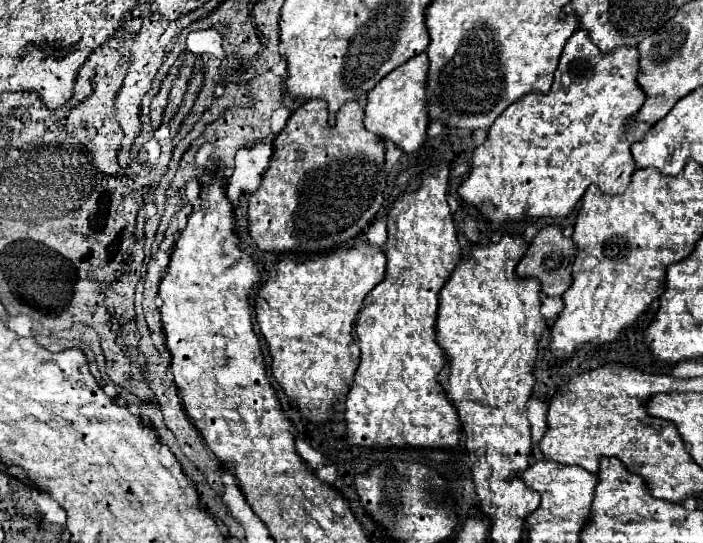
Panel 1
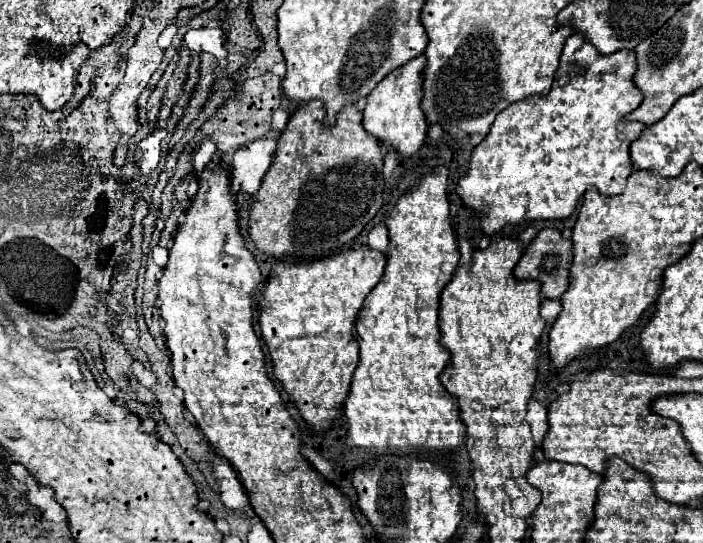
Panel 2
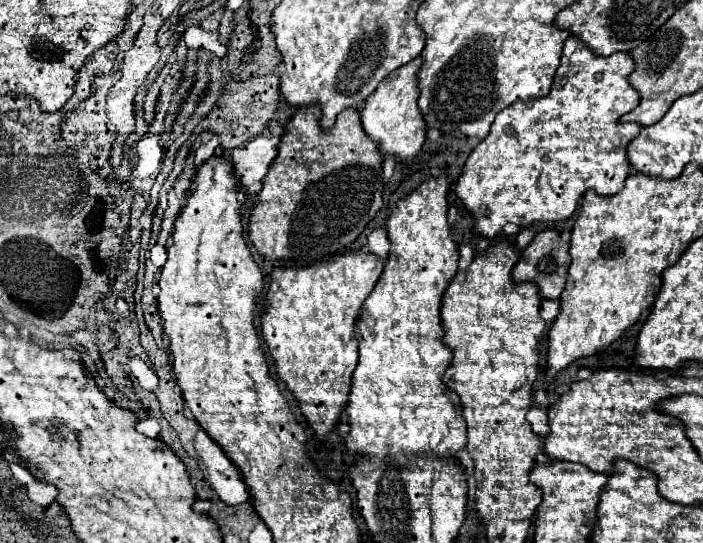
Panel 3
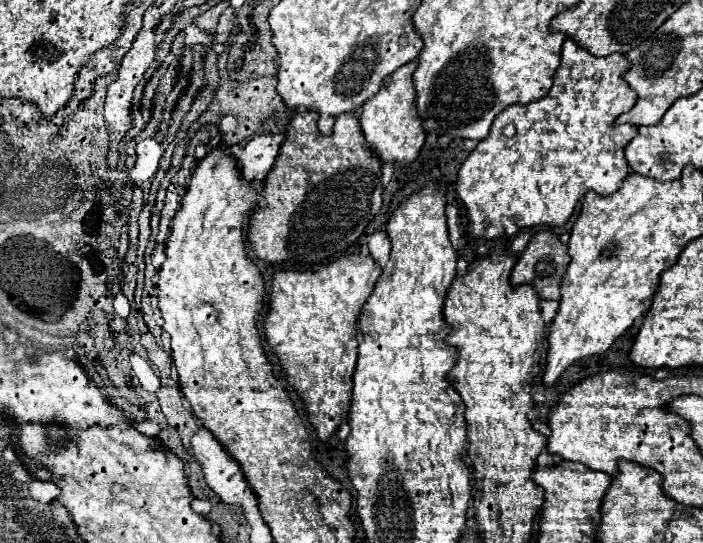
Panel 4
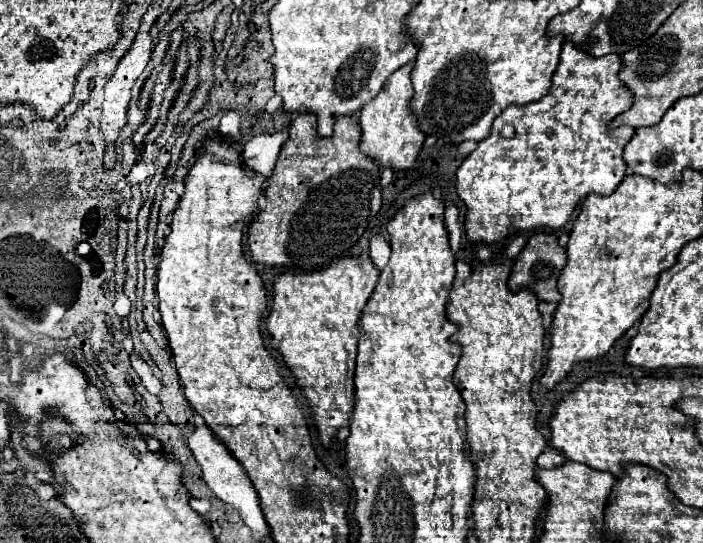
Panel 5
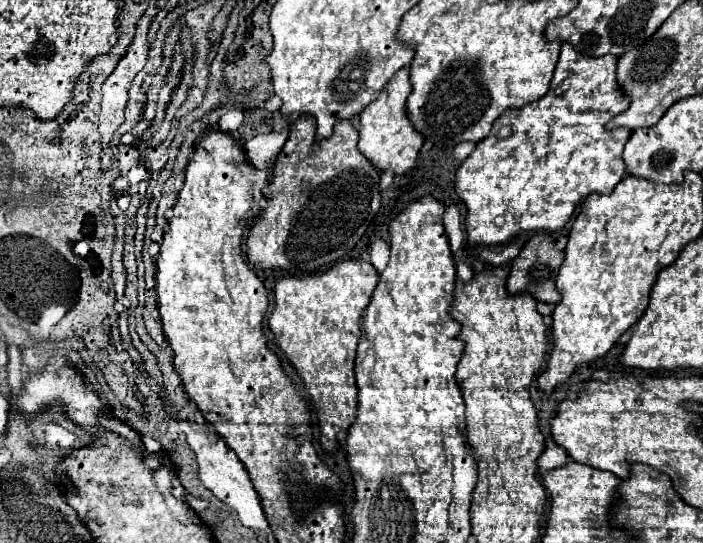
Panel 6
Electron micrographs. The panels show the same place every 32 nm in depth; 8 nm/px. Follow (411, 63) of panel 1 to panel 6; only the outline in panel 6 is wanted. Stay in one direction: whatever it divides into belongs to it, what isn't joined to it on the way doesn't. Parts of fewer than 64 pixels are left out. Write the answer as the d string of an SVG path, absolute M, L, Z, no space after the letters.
M410 66L400 68L392 80L384 86L384 90L380 92L380 96L376 100L372 100L362 112L360 112L360 142L358 148L360 152L378 168L378 170L392 170L394 174L404 174L408 172L414 162L416 156L422 148L424 138L420 136L420 132L414 128L412 122L408 122L410 118L406 116L406 100L412 92L410 86Z

